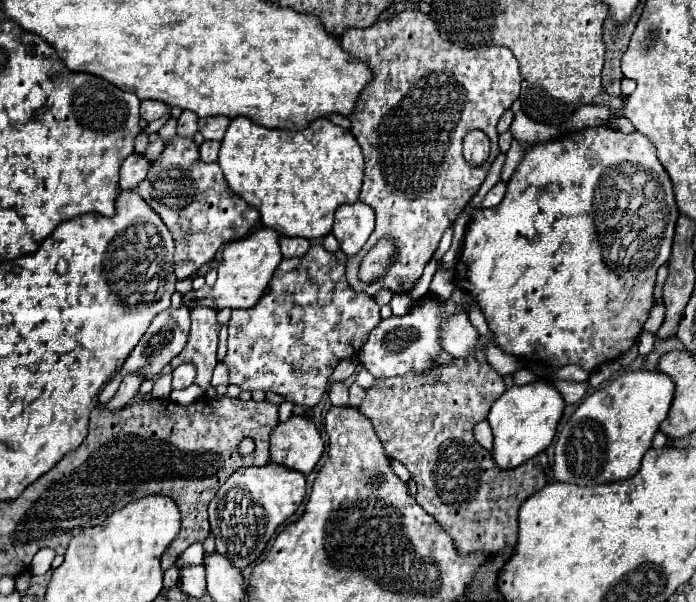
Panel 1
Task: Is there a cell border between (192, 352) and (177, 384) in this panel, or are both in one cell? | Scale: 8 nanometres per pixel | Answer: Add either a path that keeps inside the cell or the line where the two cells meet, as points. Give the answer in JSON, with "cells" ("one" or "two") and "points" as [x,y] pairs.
{"cells":"two","points":[[172,370],[176,369],[178,366],[180,366],[180,364],[193,364],[196,367],[196,379],[194,380],[194,383]]}

